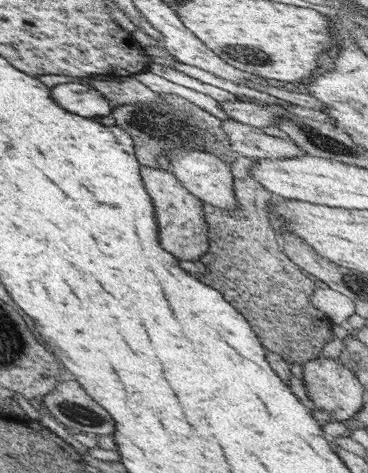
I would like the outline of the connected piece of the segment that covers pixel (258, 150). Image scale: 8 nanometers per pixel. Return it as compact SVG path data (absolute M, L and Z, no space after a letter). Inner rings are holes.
M234 119L222 121L222 130L232 151L253 159L288 159L304 155L304 150L291 141L268 136L260 127L238 122Z

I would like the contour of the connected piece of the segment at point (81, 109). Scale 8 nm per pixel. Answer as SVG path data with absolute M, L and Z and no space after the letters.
M62 83L50 88L50 96L66 112L82 118L106 116L113 112L110 102L92 86L80 83Z

